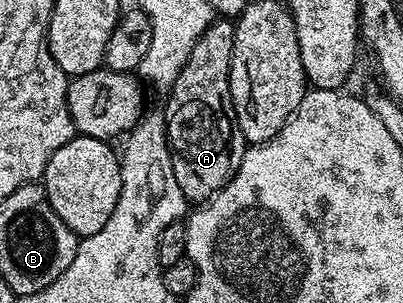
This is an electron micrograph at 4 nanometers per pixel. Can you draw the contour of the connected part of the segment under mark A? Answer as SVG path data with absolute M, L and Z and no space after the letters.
M218 19L204 32L194 51L175 74L172 94L168 97L166 132L168 148L172 150L174 179L182 187L182 195L189 203L207 203L238 171L244 158L246 142L234 131L234 114L228 72L232 62L231 20Z

